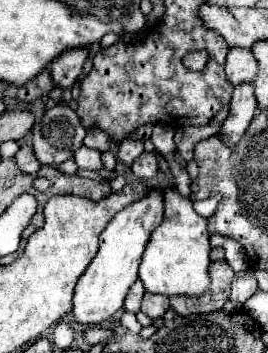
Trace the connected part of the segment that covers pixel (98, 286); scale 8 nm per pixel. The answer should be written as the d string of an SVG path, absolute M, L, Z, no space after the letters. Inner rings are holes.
M150 190L148 196L128 204L118 212L106 230L100 234L100 250L90 262L88 270L76 284L72 314L78 322L104 322L112 318L124 304L128 288L138 278L138 266L146 248L150 234L164 220L164 194L160 190Z

